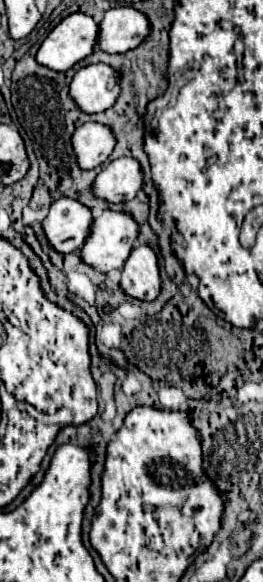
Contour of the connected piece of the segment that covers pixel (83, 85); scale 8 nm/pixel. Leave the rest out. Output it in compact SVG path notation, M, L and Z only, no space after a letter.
M90 64L76 72L70 84L72 98L84 112L104 112L120 96L120 74L110 64Z

